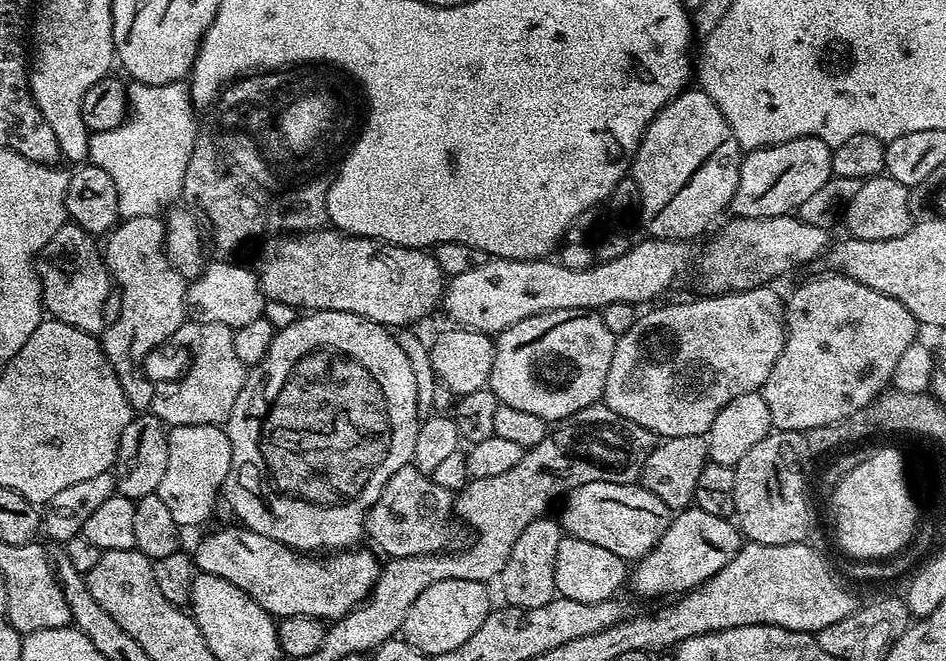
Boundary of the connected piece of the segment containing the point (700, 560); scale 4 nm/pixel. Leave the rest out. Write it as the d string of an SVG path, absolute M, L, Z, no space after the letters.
M689 506L675 513L658 543L641 560L635 561L636 569L630 572L630 588L632 584L640 596L668 596L664 598L691 592L718 574L738 554L741 543L742 533L731 519Z

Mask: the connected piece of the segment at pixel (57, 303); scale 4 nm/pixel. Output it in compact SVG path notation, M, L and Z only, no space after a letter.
M66 222L56 231L54 238L46 242L42 256L48 259L38 268L40 299L47 315L70 326L78 326L78 330L83 332L103 333L106 328L104 307L108 304L110 277L97 237L82 230L82 226Z

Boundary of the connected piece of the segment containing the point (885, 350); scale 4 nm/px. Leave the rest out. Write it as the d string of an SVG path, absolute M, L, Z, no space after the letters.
M831 275L820 276L817 280L808 280L805 284L800 284L793 290L792 297L787 297L786 335L782 346L782 354L778 354L778 362L774 362L774 370L770 370L770 378L766 378L762 389L762 395L766 398L766 406L770 410L773 429L782 432L807 434L812 428L826 426L830 422L838 422L842 418L854 414L854 410L862 410L862 406L866 406L875 396L879 396L891 385L894 366L898 363L898 358L902 358L906 346L910 346L917 339L918 321L912 317L910 310L906 310L906 306L902 306L902 302L898 302L878 290L870 290L870 286L866 286L862 282L854 282L848 276Z

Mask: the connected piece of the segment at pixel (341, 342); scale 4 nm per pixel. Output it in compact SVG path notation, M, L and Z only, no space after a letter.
M342 310L309 311L301 316L304 316L301 320L296 320L277 331L262 362L251 365L250 371L244 377L242 394L238 394L238 402L234 402L234 410L226 425L232 447L232 461L222 489L222 500L232 507L233 514L240 519L237 521L243 527L249 528L254 534L274 538L274 542L282 542L286 547L294 548L301 554L316 554L321 550L348 550L359 545L356 543L359 542L360 536L362 540L365 535L364 517L368 515L374 502L378 502L390 478L394 478L398 470L412 464L414 442L418 438L421 421L418 416L416 389L418 377L412 369L415 368L413 360L402 350L399 339L385 325Z

